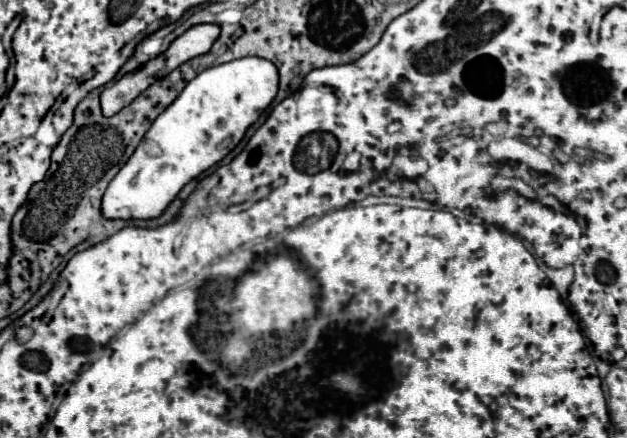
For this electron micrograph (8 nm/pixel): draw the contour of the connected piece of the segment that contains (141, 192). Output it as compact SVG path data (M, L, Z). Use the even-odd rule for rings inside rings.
M243 57L217 67L209 67L199 73L181 95L153 121L151 129L145 133L137 151L129 157L129 163L117 173L117 179L109 183L103 195L103 215L107 219L153 219L159 217L165 207L177 197L177 193L191 179L219 163L235 145L243 139L249 125L259 119L261 109L267 109L277 95L279 73L273 63L261 57Z

